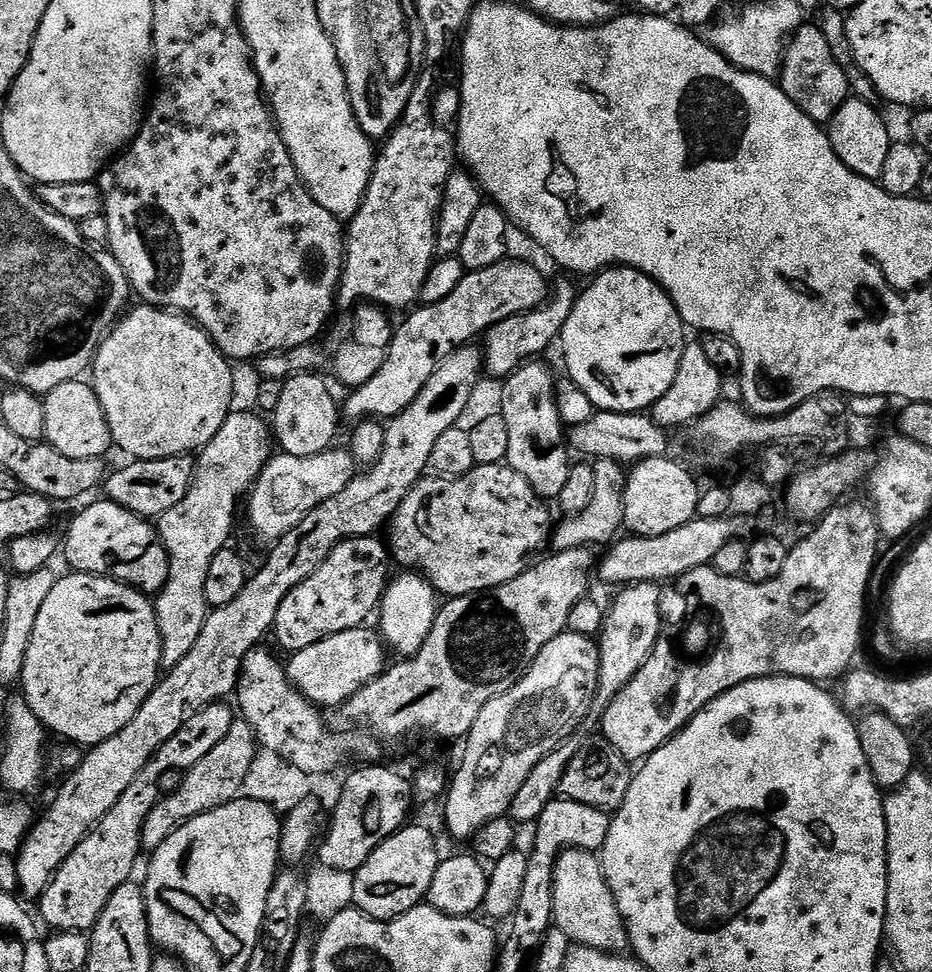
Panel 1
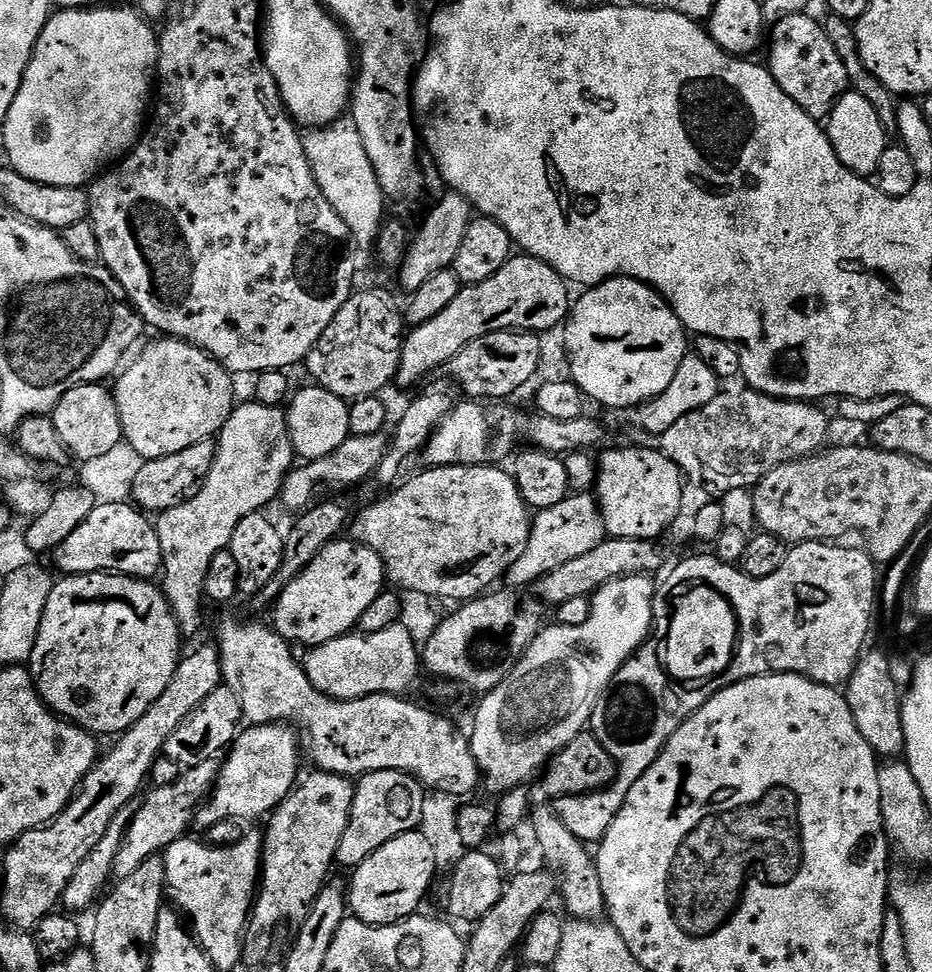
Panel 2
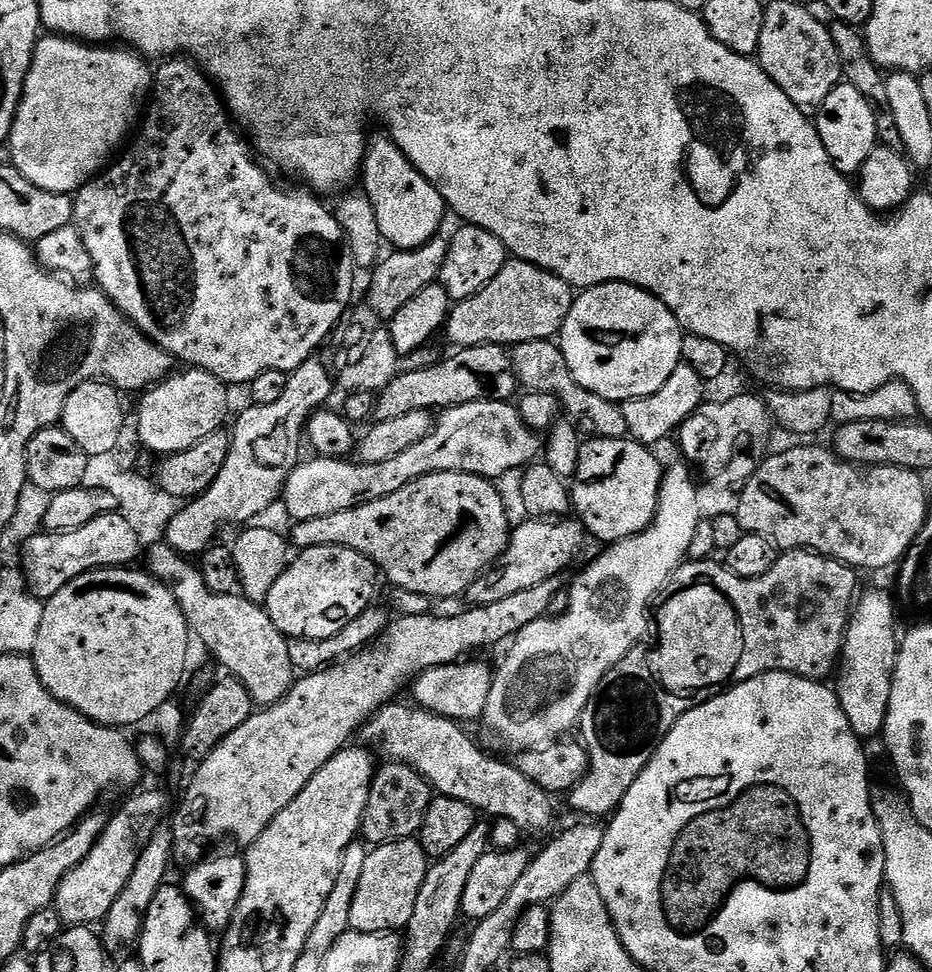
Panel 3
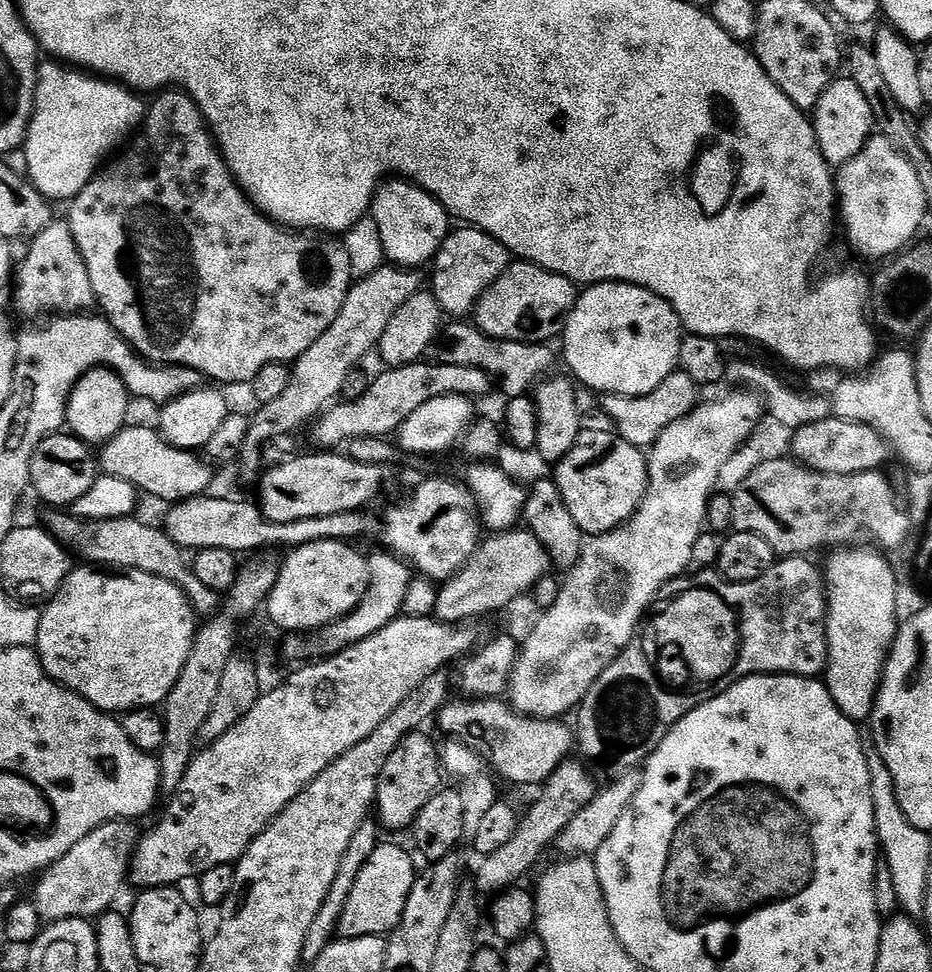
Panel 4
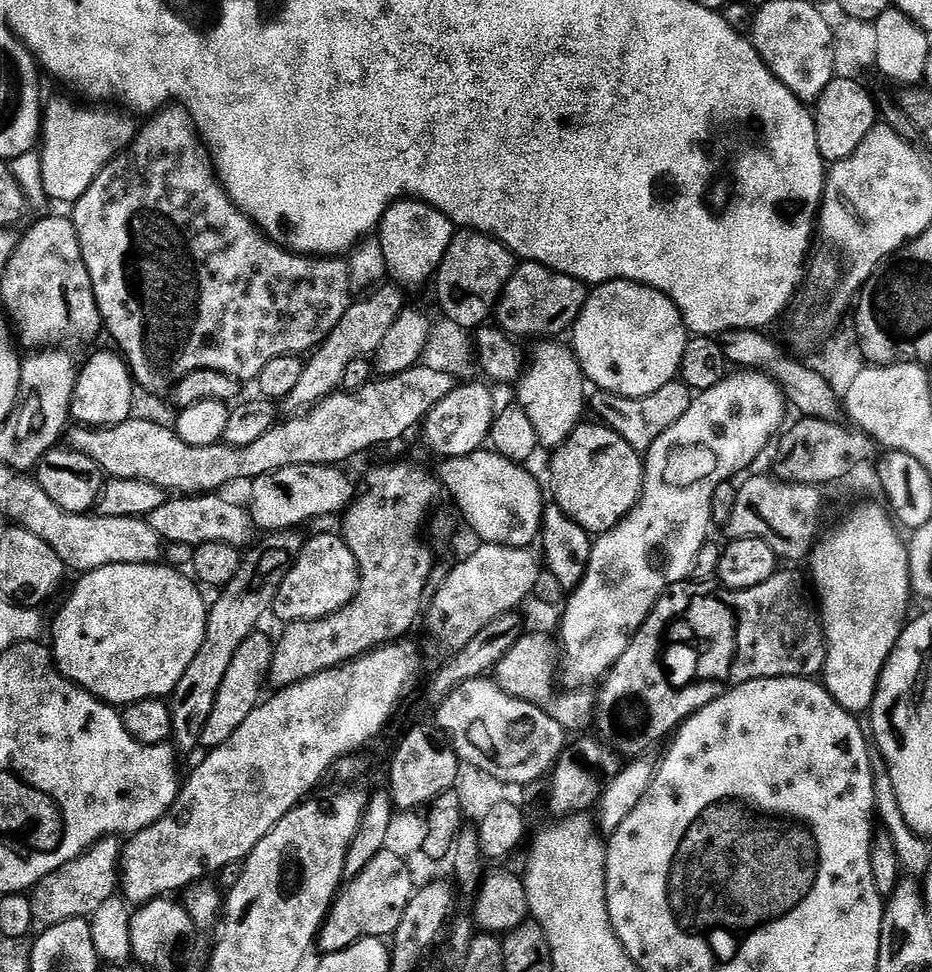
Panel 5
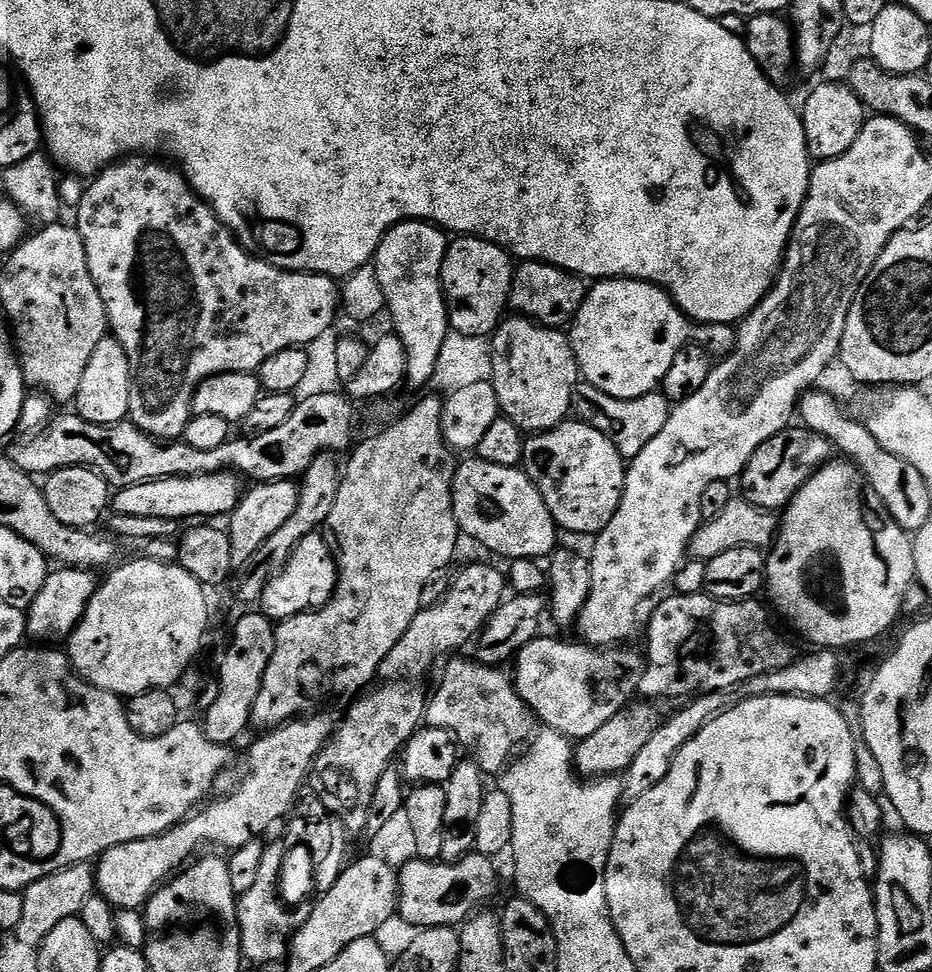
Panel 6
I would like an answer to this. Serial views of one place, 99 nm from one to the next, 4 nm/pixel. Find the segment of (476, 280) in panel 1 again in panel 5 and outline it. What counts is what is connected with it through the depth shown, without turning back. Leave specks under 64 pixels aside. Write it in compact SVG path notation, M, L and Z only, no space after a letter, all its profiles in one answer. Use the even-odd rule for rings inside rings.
M524 262L512 271L510 282L496 306L494 320L512 338L556 338L559 332L567 333L576 323L582 306L588 300L589 291L589 285L573 276L555 272L535 262Z

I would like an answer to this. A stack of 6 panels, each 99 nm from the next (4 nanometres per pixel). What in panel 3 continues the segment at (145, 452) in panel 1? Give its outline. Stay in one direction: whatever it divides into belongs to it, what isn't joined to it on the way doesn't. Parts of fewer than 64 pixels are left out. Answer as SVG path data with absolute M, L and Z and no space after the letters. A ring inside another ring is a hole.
M191 366L183 370L185 372L177 371L167 380L161 380L147 389L139 397L140 413L134 416L140 435L139 443L152 452L160 452L161 457L190 450L190 446L202 442L206 434L221 431L225 427L224 416L229 415L228 389L213 372Z

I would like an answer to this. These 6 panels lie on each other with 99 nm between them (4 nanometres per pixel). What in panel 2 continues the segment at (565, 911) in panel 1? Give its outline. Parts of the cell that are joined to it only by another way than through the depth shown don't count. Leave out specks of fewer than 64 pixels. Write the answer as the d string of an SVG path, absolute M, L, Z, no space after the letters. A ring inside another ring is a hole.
M533 807L530 812L530 825L536 835L536 844L544 855L544 860L549 869L554 873L558 881L559 899L564 899L564 908L569 917L578 920L600 920L605 915L604 895L602 894L602 882L598 882L598 870L593 853L585 841L579 840L566 826L562 826L562 820L551 808Z

